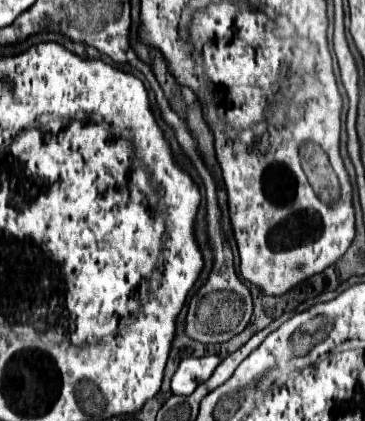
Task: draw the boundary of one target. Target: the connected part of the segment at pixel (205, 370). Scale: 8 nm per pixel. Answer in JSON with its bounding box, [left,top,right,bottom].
[172,356,220,396]

